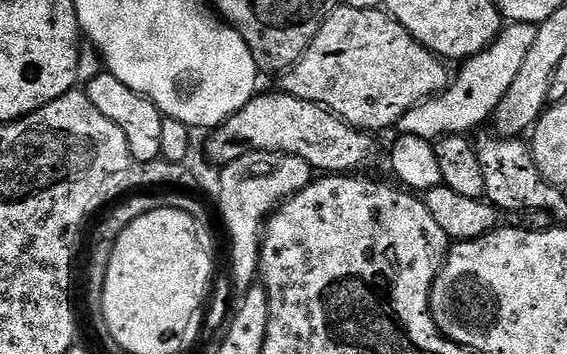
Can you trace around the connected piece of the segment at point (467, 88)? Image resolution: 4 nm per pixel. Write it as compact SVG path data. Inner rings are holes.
M506 23L501 33L493 39L492 46L469 57L458 67L461 69L455 72L444 92L438 92L432 100L416 104L407 110L407 114L403 114L400 131L436 142L443 136L472 133L472 128L479 127L484 120L486 123L499 102L503 102L503 94L511 90L511 82L515 82L515 74L519 74L519 66L523 66L523 58L527 58L527 50L531 50L536 33L535 24Z

